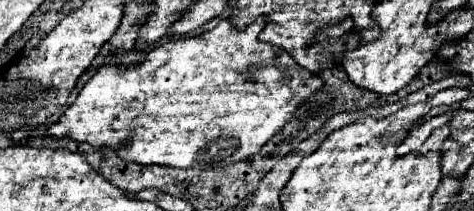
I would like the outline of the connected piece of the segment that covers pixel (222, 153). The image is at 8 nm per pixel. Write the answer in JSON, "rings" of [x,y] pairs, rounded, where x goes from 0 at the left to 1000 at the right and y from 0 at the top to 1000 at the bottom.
{"rings":[[[544,76],[519,142],[494,133],[494,114],[473,85],[456,133],[422,171],[359,190],[325,227],[295,313],[257,332],[219,303],[97,635],[148,645],[165,673],[190,673],[194,692],[224,682],[245,701],[253,749],[291,777],[451,806],[519,758],[544,730],[544,711],[616,569],[624,512],[679,417],[675,360],[629,313],[603,237],[544,190],[557,123],[561,76]]]}

